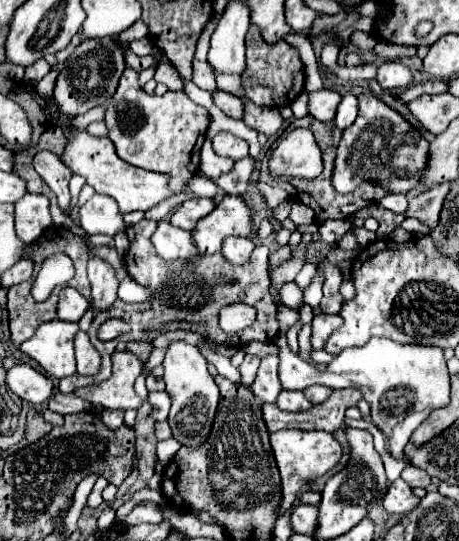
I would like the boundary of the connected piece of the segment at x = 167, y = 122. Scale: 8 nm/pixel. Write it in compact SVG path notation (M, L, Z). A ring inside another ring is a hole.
M128 67L120 79L118 91L108 103L106 125L118 157L134 167L168 175L168 185L174 195L182 193L188 179L198 173L200 147L208 127L208 111L196 105L186 93L168 91L162 97L148 95L138 85L138 73Z

